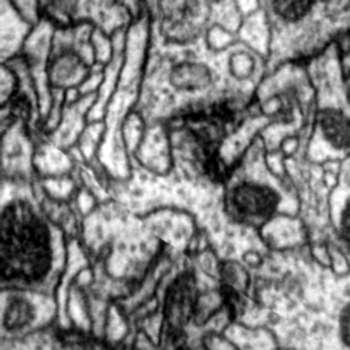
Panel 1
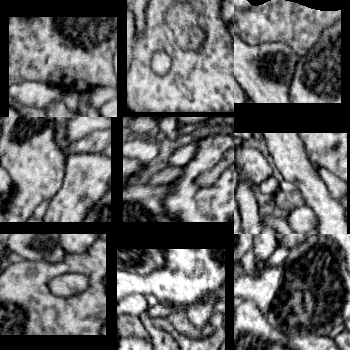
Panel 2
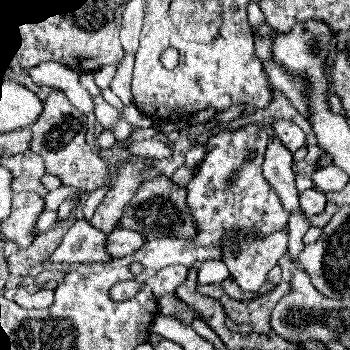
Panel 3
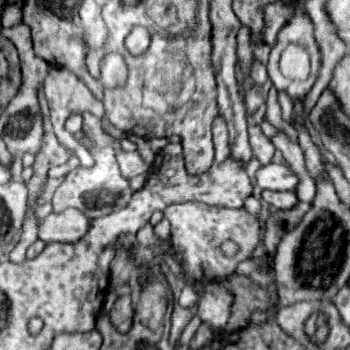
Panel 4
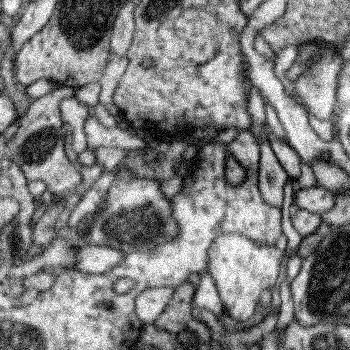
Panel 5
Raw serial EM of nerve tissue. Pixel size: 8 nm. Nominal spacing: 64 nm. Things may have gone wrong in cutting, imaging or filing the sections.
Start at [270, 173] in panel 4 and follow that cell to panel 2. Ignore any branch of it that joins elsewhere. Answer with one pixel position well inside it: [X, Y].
[301, 220]

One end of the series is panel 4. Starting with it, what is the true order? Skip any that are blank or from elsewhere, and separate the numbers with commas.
4, 1, 5, 3, 2

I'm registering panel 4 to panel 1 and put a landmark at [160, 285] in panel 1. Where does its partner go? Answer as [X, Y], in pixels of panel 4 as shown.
[174, 284]

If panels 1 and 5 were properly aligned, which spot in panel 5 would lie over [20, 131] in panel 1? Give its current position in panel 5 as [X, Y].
[337, 177]

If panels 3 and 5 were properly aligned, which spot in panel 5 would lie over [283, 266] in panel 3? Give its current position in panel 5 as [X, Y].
[271, 292]

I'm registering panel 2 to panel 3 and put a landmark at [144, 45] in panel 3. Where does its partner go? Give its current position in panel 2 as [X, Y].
[137, 47]

